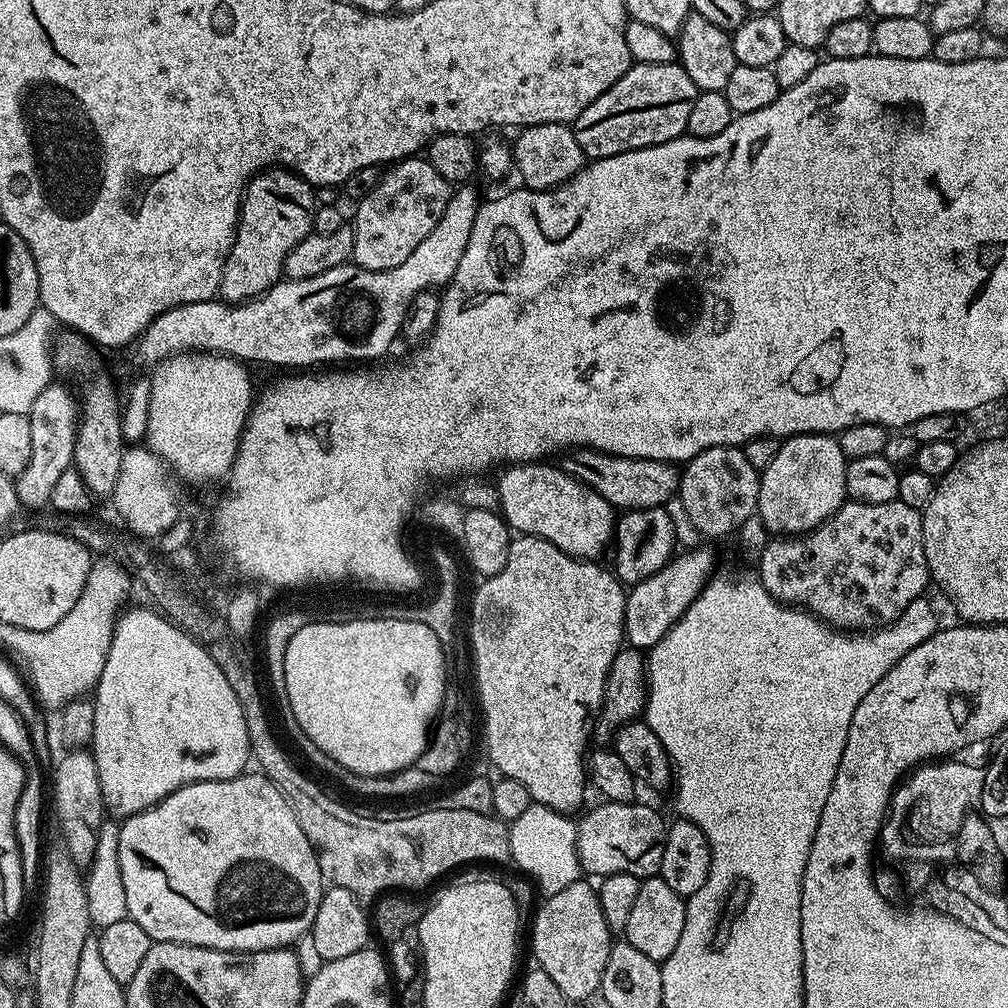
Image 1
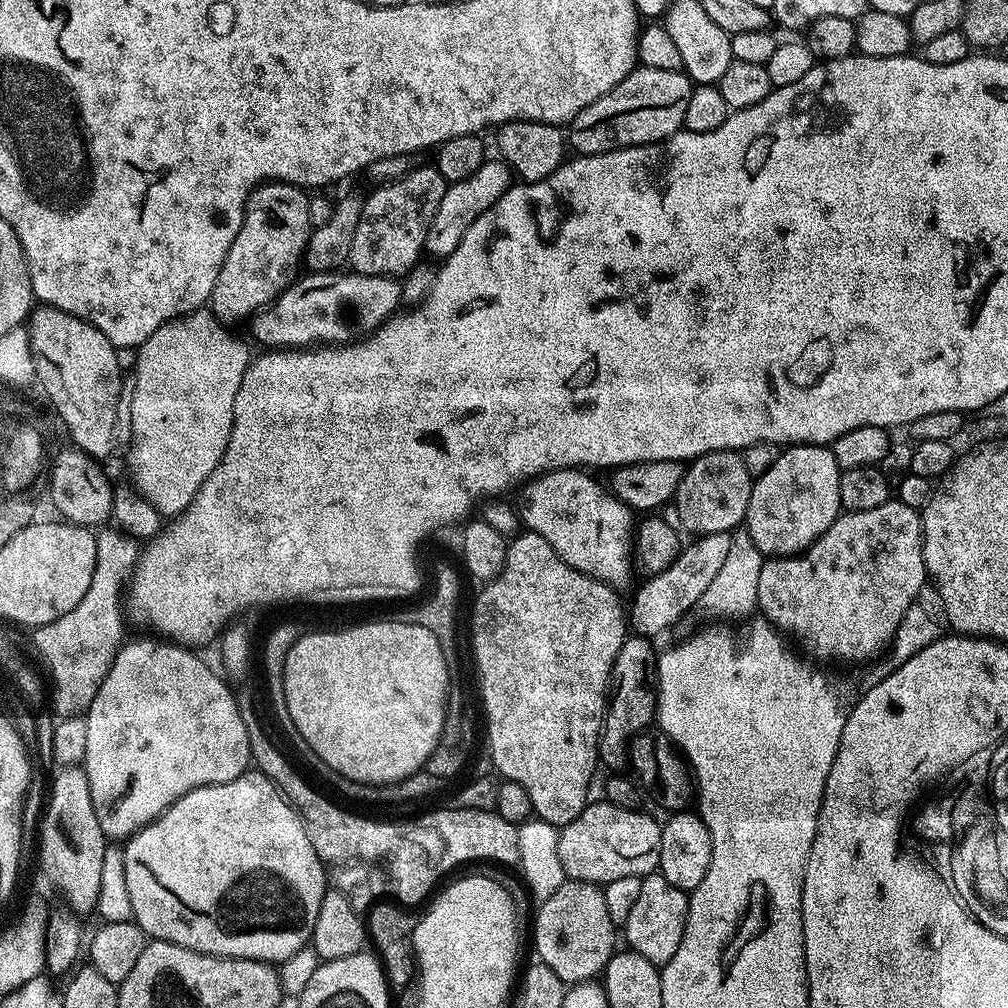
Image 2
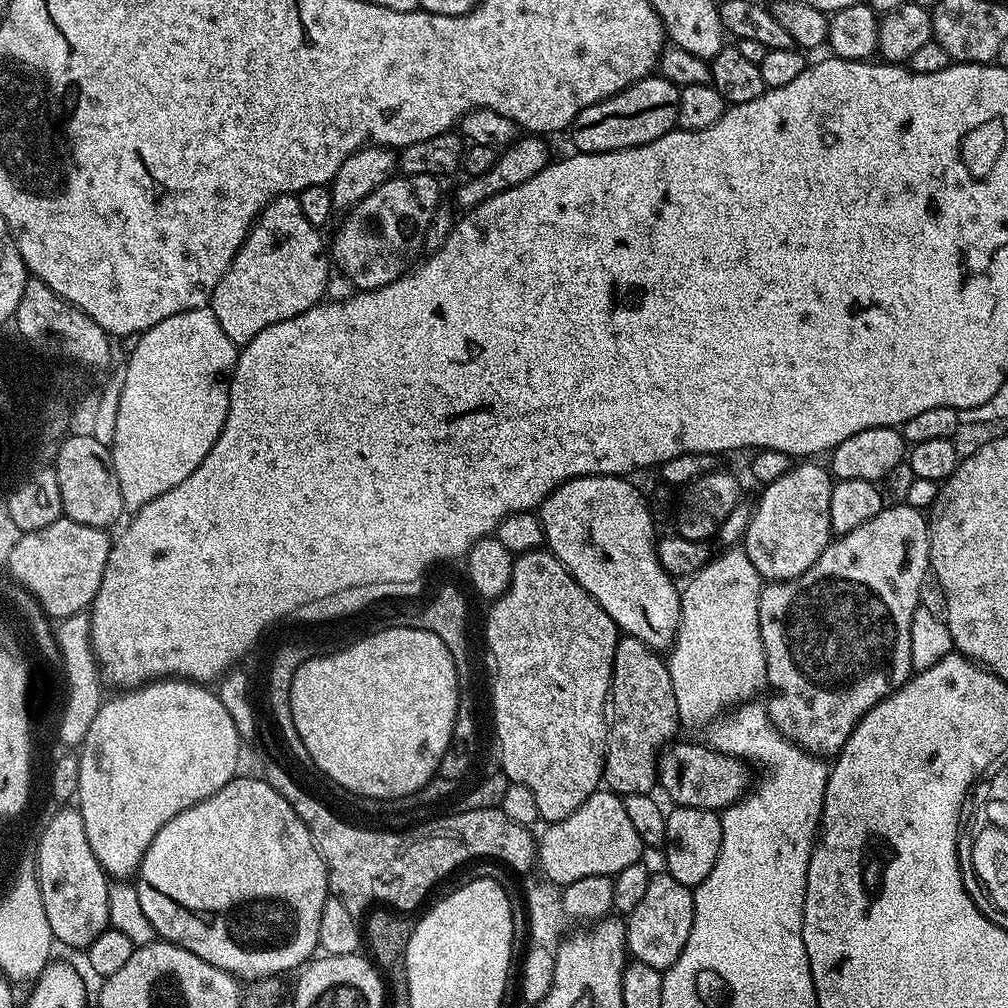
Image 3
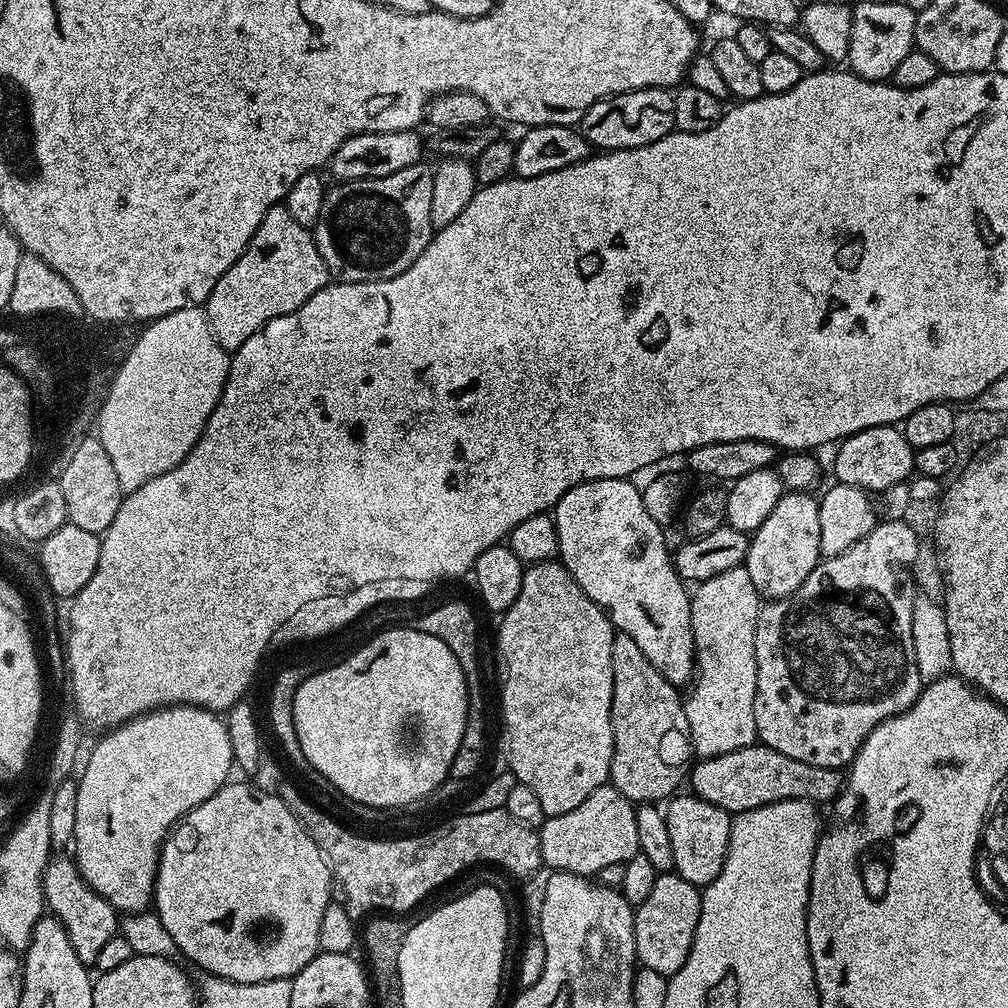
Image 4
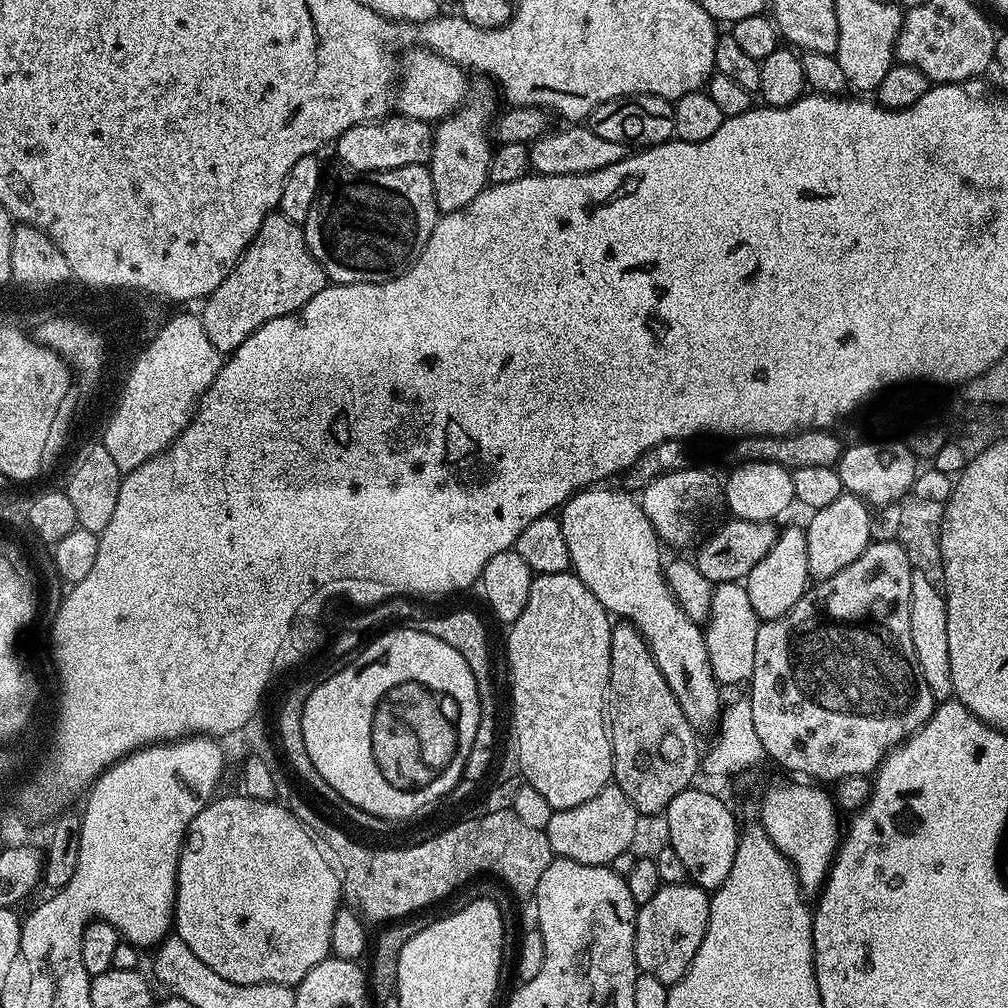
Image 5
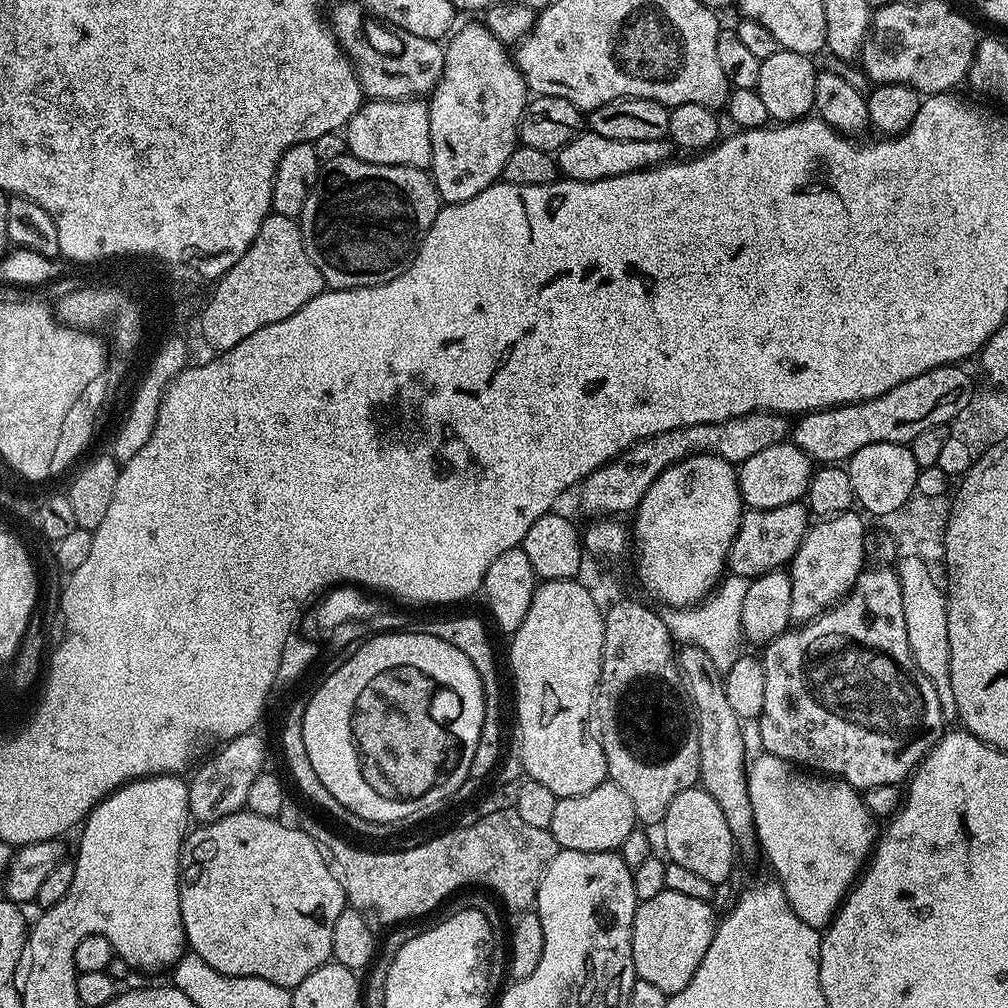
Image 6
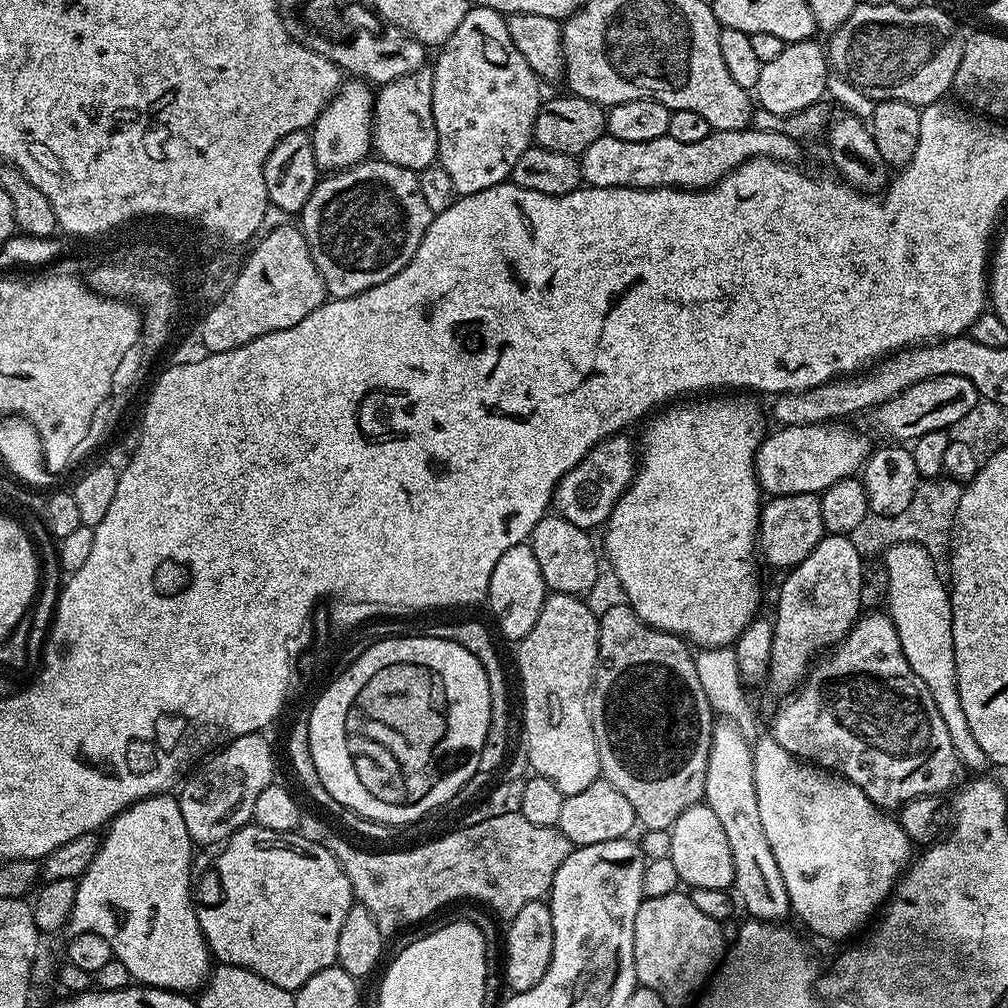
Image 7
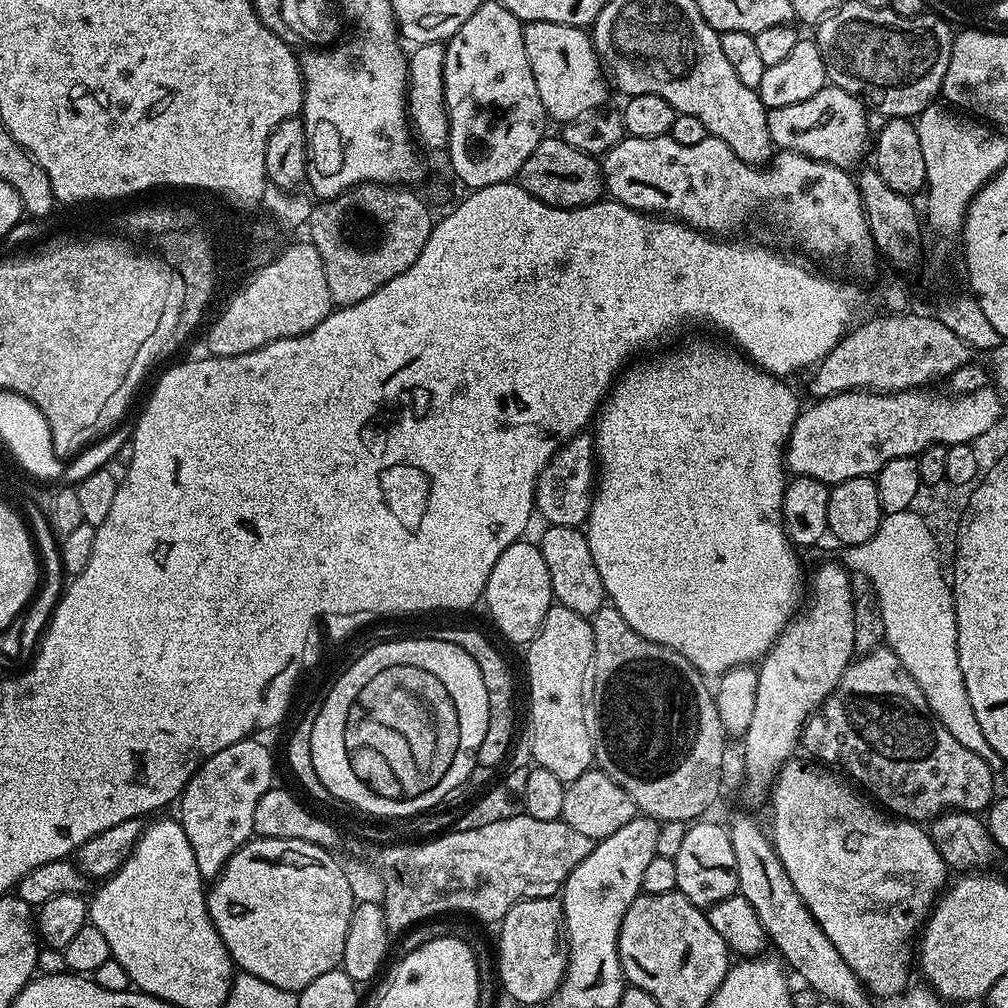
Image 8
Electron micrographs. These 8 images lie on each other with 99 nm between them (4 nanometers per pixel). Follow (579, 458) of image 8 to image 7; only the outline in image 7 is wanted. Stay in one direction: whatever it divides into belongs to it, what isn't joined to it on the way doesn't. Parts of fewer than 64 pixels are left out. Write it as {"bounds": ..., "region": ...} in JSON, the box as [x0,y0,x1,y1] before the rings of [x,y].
{"bounds":[552,434,638,530],"region":[[[628,434],[607,436],[595,444],[582,458],[582,462],[578,462],[578,466],[574,466],[556,484],[556,490],[552,493],[555,515],[585,530],[607,525],[614,506],[636,479],[637,467],[638,460],[634,448],[632,452],[632,440]]]}

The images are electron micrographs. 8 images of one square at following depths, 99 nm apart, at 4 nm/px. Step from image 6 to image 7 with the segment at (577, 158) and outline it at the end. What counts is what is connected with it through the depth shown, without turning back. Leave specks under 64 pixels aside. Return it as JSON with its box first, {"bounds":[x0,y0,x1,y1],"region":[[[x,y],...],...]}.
{"bounds":[579,127,801,190],"region":[[[754,127],[738,130],[712,131],[702,142],[678,142],[675,138],[663,136],[650,142],[622,142],[610,135],[603,135],[579,157],[580,174],[585,185],[594,188],[691,188],[699,190],[717,184],[727,172],[731,172],[745,160],[754,156],[768,156],[772,160],[796,162],[801,145],[794,139],[774,130],[758,130]]]}

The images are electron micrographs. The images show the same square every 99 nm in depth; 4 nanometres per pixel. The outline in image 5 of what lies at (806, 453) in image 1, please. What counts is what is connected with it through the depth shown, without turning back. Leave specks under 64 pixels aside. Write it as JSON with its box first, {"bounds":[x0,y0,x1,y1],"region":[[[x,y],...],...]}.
{"bounds":[743,527,810,621],"region":[[[781,527],[774,546],[770,546],[770,554],[766,554],[766,558],[762,558],[762,562],[750,570],[743,586],[761,621],[773,620],[786,614],[786,610],[790,610],[790,606],[794,606],[794,602],[798,602],[798,598],[802,598],[810,587],[804,528]]]}

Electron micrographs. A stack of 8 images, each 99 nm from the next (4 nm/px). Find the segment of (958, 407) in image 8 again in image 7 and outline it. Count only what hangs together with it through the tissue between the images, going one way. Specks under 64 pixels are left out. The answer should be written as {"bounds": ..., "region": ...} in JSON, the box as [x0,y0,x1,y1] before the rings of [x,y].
{"bounds":[756,422,870,497],"region":[[[825,422],[823,424],[803,424],[802,426],[780,426],[775,430],[769,431],[764,439],[760,442],[760,448],[756,451],[756,481],[760,483],[761,489],[769,497],[773,496],[789,496],[790,494],[802,494],[803,492],[821,493],[824,489],[834,486],[834,482],[846,480],[855,477],[861,471],[862,465],[870,455],[870,447],[868,448],[868,440],[864,436],[859,436],[852,428],[843,428],[845,425],[840,422]]]}

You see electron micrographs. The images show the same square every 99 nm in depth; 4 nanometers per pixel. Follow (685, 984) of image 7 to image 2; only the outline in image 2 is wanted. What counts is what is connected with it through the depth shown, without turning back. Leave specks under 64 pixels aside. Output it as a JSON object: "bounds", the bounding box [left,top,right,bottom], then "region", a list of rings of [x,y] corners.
{"bounds":[622,874,689,966],"region":[[[649,874],[642,879],[642,891],[638,893],[636,905],[630,909],[630,918],[622,926],[622,936],[628,939],[627,947],[642,954],[652,964],[663,966],[674,958],[678,942],[686,926],[689,893],[678,886],[670,886],[666,878],[659,874]]]}

